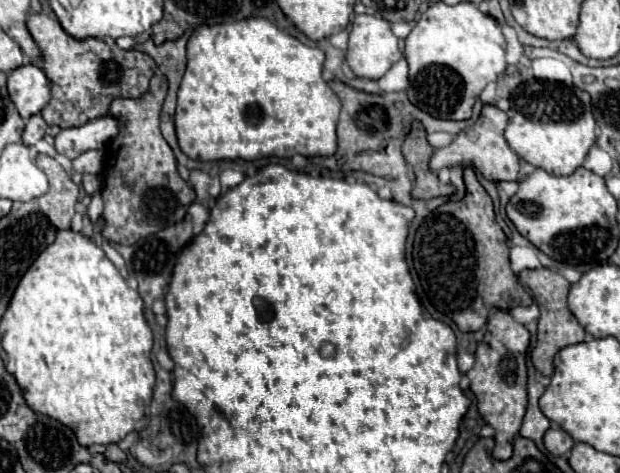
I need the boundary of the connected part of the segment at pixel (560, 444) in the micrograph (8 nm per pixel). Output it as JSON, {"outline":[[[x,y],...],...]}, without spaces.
{"outline":[[[547,429],[547,433],[545,433],[545,449],[549,453],[563,457],[563,455],[567,455],[571,451],[571,447],[573,447],[573,439],[571,439],[569,433],[565,433],[561,429]]]}

